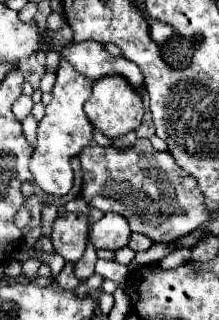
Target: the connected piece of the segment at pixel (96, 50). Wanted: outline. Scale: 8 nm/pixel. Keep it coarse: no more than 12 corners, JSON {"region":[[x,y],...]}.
{"region":[[99,42],[61,50],[91,80],[119,74],[141,92],[145,78],[127,58],[113,58]]}

